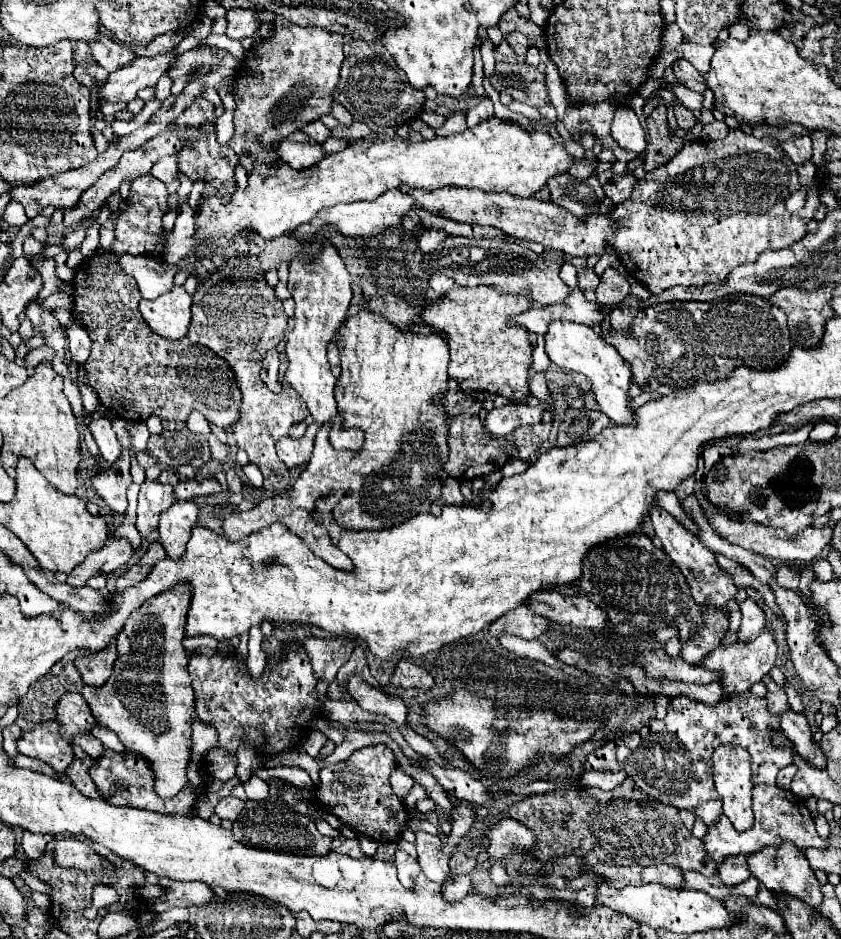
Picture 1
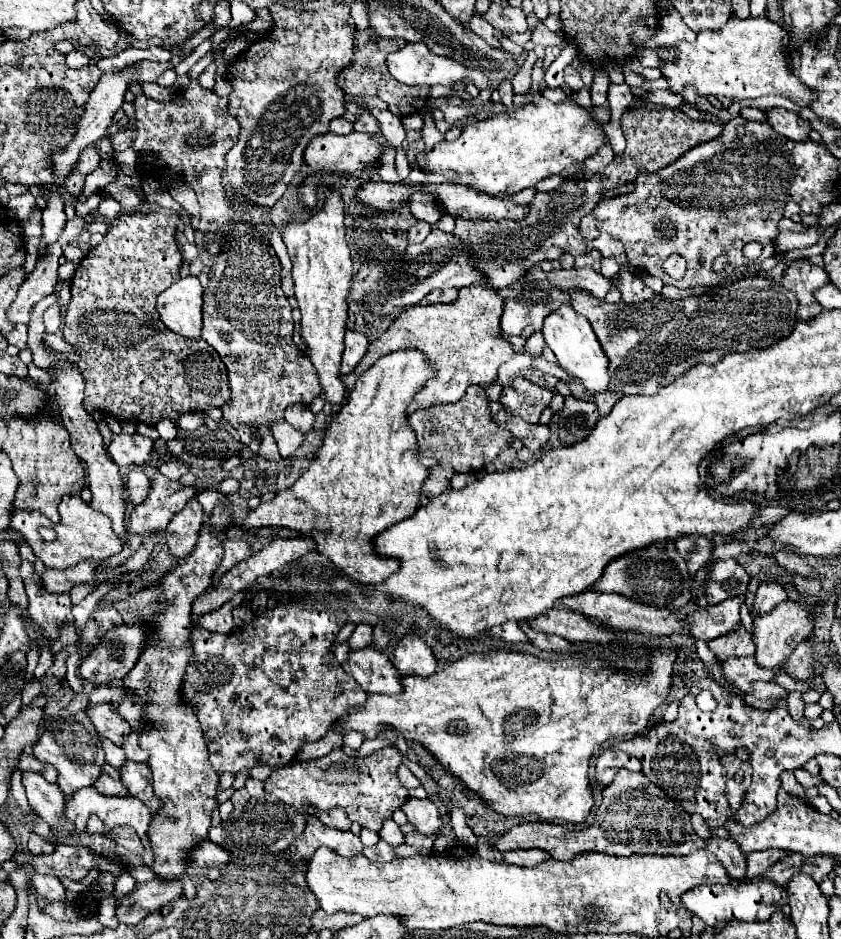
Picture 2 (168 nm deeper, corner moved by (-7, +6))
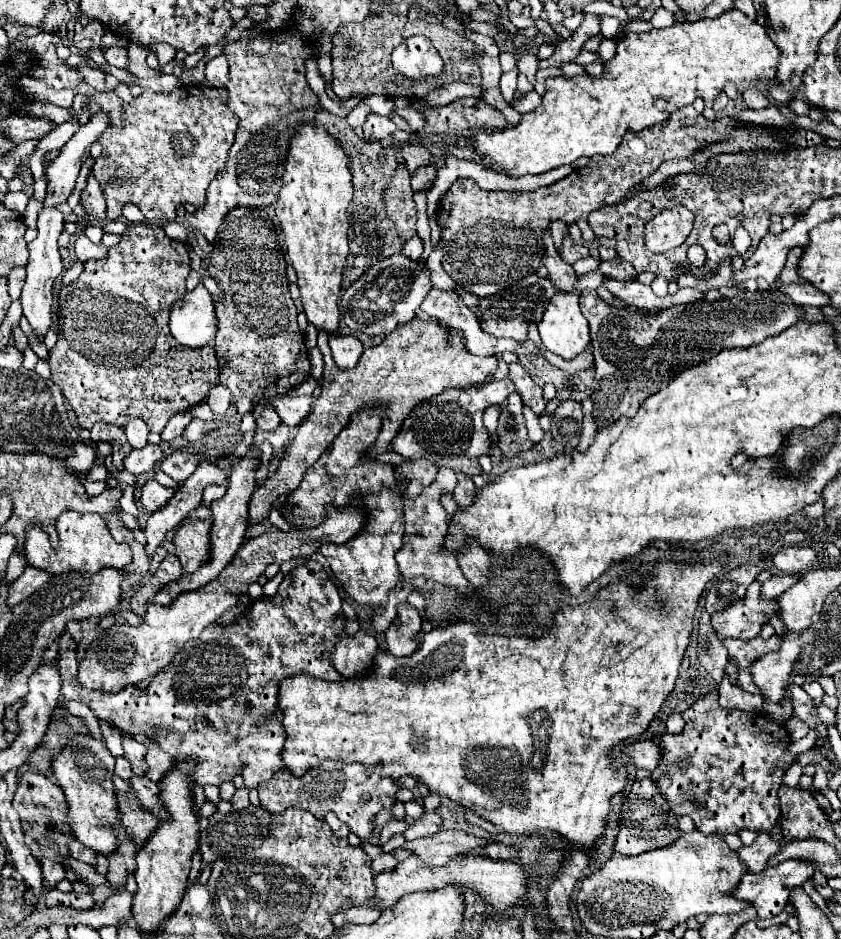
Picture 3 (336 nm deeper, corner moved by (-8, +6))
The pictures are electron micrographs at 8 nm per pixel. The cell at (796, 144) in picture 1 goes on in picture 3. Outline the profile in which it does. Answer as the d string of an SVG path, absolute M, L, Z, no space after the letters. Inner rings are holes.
M754 86L746 88L742 92L742 98L746 100L748 108L752 108L752 110L762 110L762 108L766 108L770 104L770 100L762 94L762 90L760 88L754 88Z

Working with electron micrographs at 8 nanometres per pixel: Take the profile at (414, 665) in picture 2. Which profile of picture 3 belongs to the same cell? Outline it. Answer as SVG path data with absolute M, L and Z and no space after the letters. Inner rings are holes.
M408 602L398 604L398 616L386 630L386 644L394 656L412 656L418 650L418 634L422 632L422 618Z

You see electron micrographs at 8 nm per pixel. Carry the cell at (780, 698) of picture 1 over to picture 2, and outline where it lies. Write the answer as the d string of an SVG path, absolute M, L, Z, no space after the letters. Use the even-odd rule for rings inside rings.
M791 692L791 694L789 694L789 698L787 698L787 706L789 706L789 714L793 716L793 720L795 720L795 722L801 722L805 704L803 704L799 692Z

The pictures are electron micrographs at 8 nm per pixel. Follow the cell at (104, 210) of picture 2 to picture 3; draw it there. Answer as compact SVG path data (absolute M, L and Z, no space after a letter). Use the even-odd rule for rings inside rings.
M82 84L82 90L76 90L76 92L86 96L90 102L96 102L98 106L102 106L102 110L110 116L110 126L98 138L98 142L104 146L104 152L94 162L94 168L92 168L106 196L108 220L119 219L120 208L126 202L136 204L150 222L174 220L176 208L180 206L180 202L190 202L196 208L204 206L208 184L212 182L212 178L216 178L218 170L224 168L228 150L234 144L234 134L238 124L236 114L226 104L224 88L212 88L206 84L180 86L170 94L158 94L146 88L130 104L122 102L114 92L98 92L88 84Z

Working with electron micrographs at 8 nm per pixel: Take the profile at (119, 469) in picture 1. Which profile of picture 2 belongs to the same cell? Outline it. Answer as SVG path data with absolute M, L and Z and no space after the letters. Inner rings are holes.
M135 468L133 472L129 472L127 494L129 494L129 500L131 500L135 506L137 506L139 502L143 502L143 498L147 498L147 494L149 494L149 478L143 474L141 468Z

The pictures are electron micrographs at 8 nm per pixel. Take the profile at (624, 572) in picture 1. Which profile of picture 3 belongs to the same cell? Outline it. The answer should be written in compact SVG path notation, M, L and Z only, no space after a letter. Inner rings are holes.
M776 634L768 640L764 640L760 636L758 636L758 640L724 640L730 660L734 660L738 666L738 686L742 690L760 694L760 690L756 688L756 684L750 678L750 662L758 660L762 654L778 650L780 642L782 642L782 638L778 638Z

